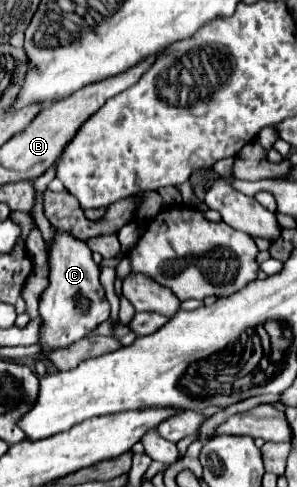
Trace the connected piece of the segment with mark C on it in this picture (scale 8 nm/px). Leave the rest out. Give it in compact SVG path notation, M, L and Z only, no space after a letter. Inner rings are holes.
M55 230L49 242L49 286L39 298L39 316L43 320L43 334L39 334L37 344L43 356L81 340L109 318L109 302L99 282L99 266L93 262L87 242L71 238L67 230ZM63 296L69 306L63 306Z

